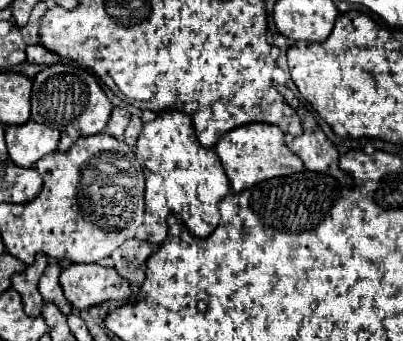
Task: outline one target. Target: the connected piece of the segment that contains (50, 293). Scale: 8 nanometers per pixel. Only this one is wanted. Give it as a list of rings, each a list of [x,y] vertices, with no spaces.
[[[51,260],[45,274],[41,276],[41,282],[39,282],[39,292],[45,300],[53,302],[63,314],[69,314],[71,312],[71,306],[63,294],[63,288],[59,286],[59,274],[61,274],[61,266],[59,262]]]

